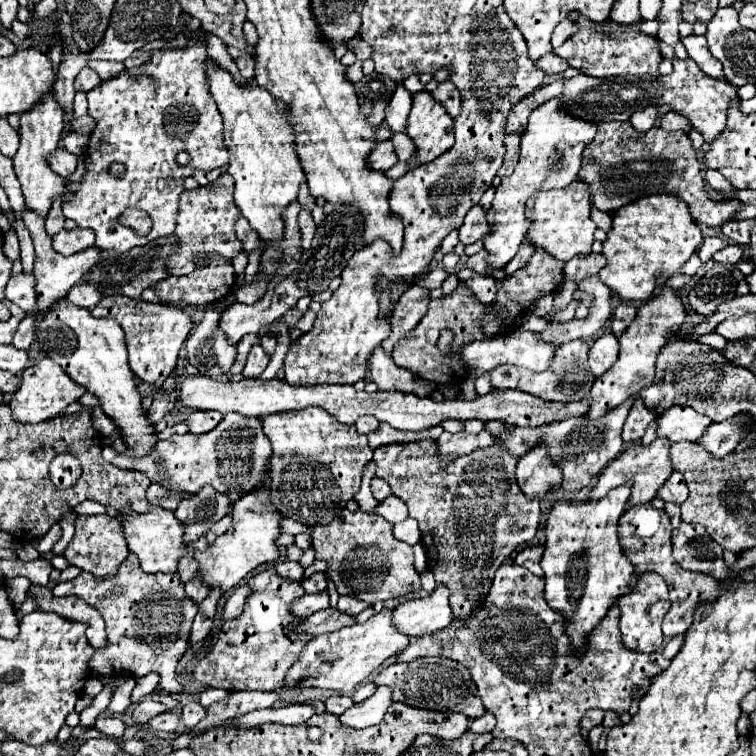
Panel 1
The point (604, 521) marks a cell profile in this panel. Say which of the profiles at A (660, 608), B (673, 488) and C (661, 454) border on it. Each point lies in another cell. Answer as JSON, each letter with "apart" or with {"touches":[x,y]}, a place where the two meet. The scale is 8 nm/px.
{"A":{"touches":[628,593]},"B":"apart","C":{"touches":[615,488]}}

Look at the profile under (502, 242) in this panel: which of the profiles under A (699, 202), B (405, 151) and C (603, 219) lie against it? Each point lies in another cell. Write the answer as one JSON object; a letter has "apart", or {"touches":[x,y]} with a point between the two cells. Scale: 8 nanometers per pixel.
{"A":{"touches":[583,151]},"B":"apart","C":"apart"}

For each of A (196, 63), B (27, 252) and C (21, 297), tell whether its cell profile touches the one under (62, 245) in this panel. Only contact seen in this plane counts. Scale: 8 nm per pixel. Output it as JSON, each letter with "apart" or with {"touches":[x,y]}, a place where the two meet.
{"A":{"touches":[92,232]},"B":"apart","C":"apart"}

